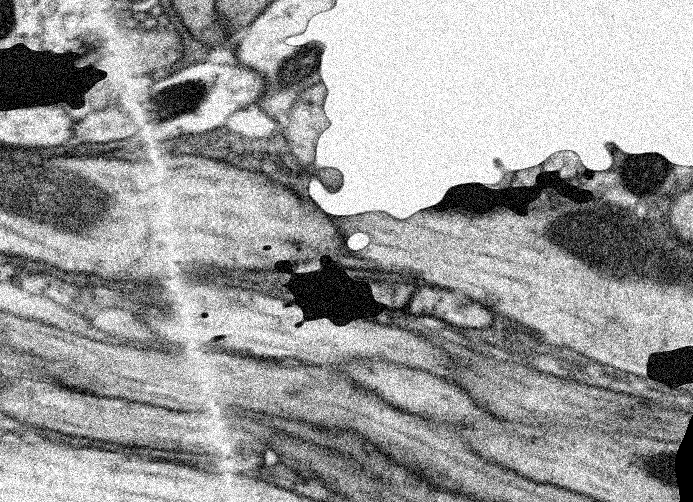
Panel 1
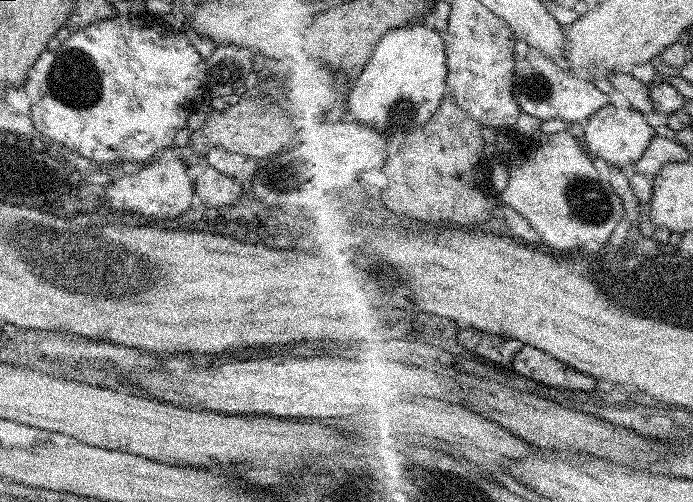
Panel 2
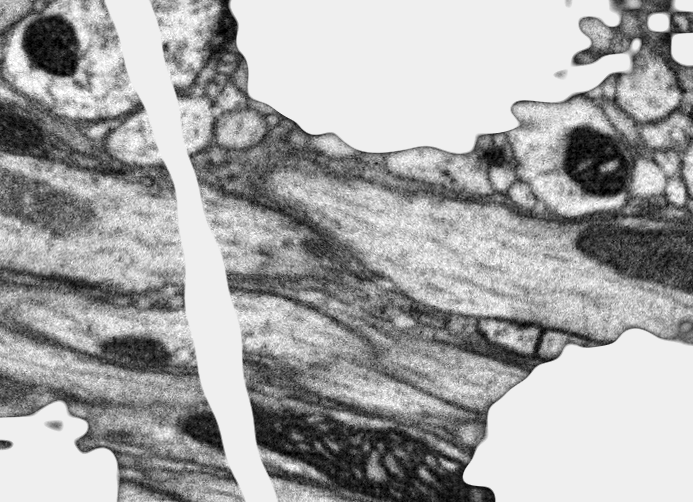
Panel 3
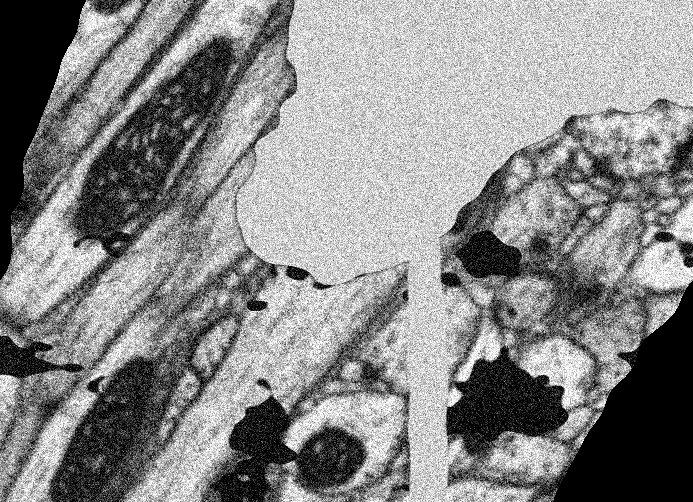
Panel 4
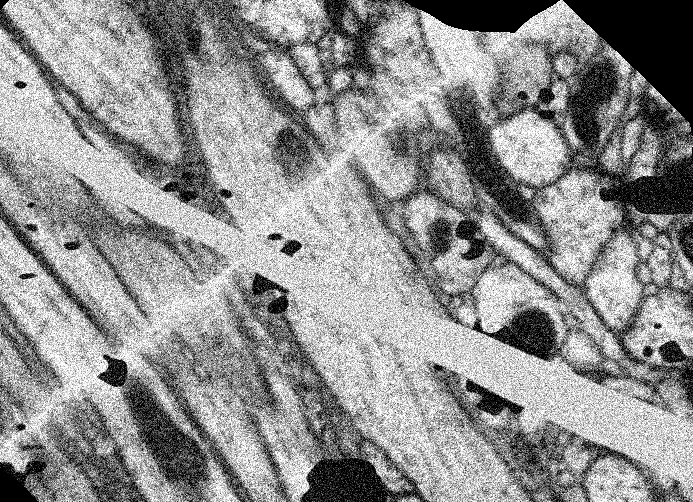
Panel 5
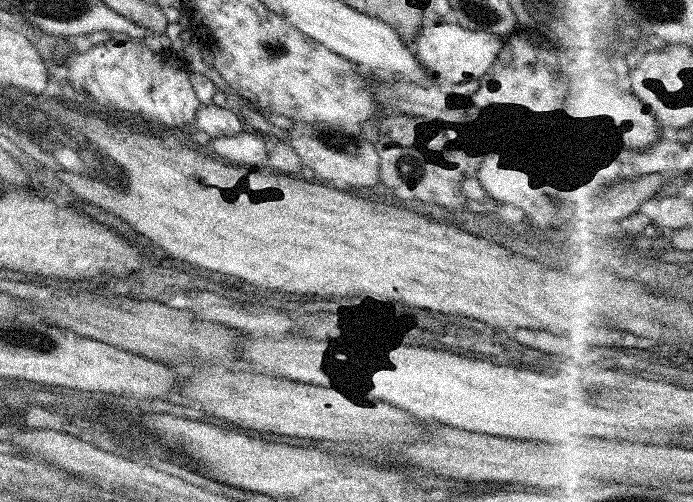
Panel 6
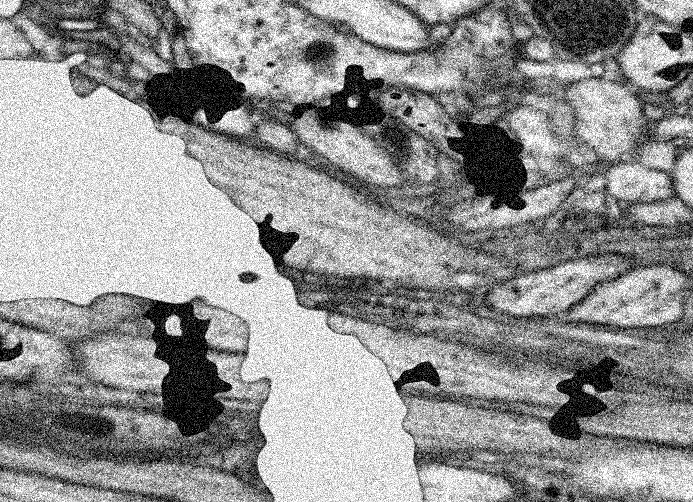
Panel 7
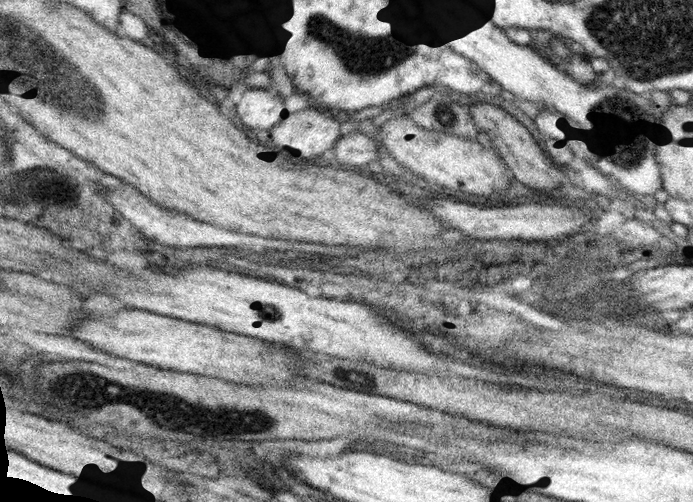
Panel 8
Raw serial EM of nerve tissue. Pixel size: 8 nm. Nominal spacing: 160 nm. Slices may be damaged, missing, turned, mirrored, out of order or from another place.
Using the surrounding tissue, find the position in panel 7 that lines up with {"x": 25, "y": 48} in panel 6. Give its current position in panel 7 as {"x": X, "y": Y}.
{"x": 0, "y": 30}

